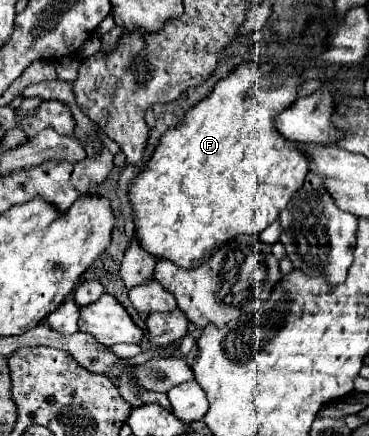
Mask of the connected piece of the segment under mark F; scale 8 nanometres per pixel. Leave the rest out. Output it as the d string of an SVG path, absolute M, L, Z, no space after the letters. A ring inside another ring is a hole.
M243 64L243 66L235 68L227 78L219 80L217 86L213 88L213 92L205 100L195 104L185 114L181 126L171 128L163 134L163 138L161 138L159 146L155 148L153 156L147 160L147 166L133 178L133 182L129 186L129 204L131 204L131 218L133 218L133 224L135 224L135 238L137 238L139 246L145 252L149 252L151 256L155 256L159 260L169 260L169 262L173 262L175 266L179 266L183 270L193 270L201 262L209 260L211 254L215 254L231 238L235 238L239 234L261 236L263 230L279 218L279 212L287 206L287 202L297 192L297 188L303 186L303 180L309 172L309 158L305 158L305 154L301 154L301 150L297 148L295 142L289 142L289 140L281 138L281 134L277 134L277 130L273 126L273 118L281 110L285 110L293 100L297 100L297 90L299 90L301 84L303 84L303 80L299 78L297 72L291 72L291 74L285 74L285 76L275 76L275 74L271 74L269 64L265 64L263 68L259 68L257 64Z

